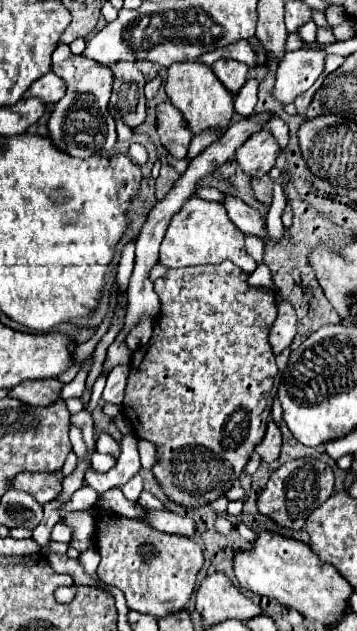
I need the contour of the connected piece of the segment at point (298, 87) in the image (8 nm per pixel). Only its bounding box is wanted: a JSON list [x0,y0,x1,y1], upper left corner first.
[274,49,326,105]

